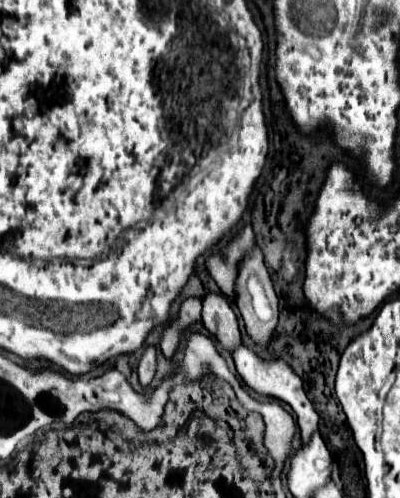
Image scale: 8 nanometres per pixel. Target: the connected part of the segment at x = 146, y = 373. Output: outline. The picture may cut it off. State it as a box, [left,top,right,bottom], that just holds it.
[137,347,157,389]

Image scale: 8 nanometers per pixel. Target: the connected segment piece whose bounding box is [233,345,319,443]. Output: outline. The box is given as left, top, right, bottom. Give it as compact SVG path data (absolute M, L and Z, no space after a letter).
M241 345L235 353L233 353L233 359L235 359L235 367L237 367L237 373L241 375L243 383L253 389L255 393L259 395L265 395L265 397L273 397L273 399L279 399L283 403L287 403L295 415L297 415L297 425L301 429L301 439L307 443L311 439L311 433L315 433L315 429L319 427L319 415L315 413L313 409L313 403L307 399L305 395L305 389L303 389L303 381L293 373L293 369L281 361L281 359L275 359L275 361L263 361L261 357L257 357L251 349L247 349L245 345Z

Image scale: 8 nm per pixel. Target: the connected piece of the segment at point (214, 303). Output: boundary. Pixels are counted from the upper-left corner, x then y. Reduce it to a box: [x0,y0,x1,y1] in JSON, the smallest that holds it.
[203,293,241,353]

